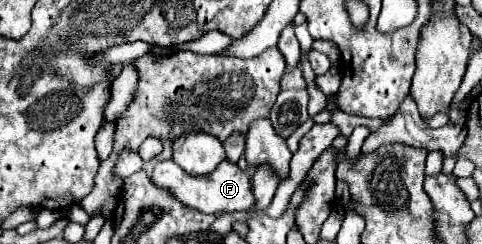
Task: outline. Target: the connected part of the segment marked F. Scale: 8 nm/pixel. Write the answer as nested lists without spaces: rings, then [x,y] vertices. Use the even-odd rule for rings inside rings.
[[[171,160],[157,162],[151,178],[159,188],[167,188],[173,192],[181,204],[195,208],[203,214],[215,214],[215,212],[231,212],[231,210],[249,210],[255,206],[255,196],[251,188],[251,178],[245,170],[241,170],[237,164],[231,164],[229,160],[223,160],[217,170],[209,176],[187,176],[179,166],[175,166]]]

